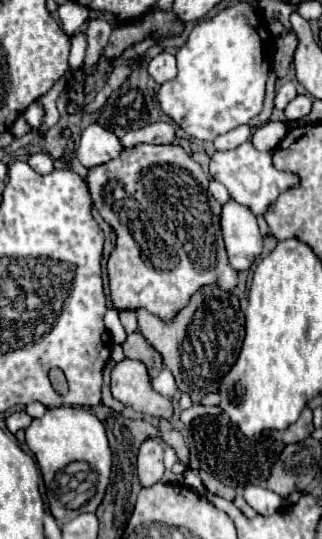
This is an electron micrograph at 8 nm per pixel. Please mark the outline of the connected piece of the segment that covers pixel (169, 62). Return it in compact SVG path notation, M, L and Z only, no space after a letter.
M161 52L155 58L149 60L149 76L157 82L163 84L167 80L173 80L177 76L177 64L175 64L175 56L169 52Z

